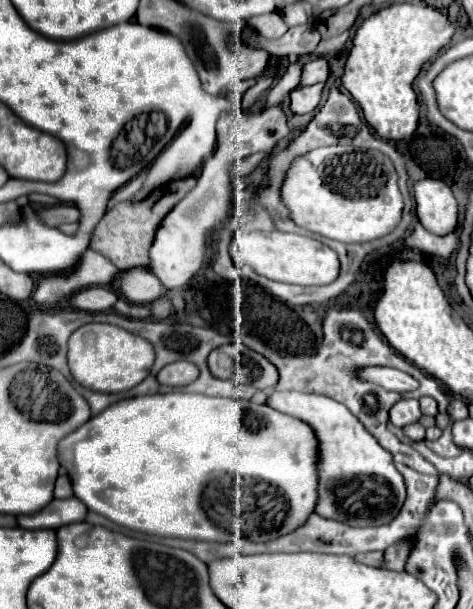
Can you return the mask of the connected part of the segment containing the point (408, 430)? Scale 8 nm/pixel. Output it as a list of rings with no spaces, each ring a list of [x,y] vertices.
[[[413,422],[413,424],[407,424],[407,426],[403,428],[403,434],[405,434],[409,440],[417,442],[417,440],[423,440],[423,438],[425,438],[425,428],[423,428],[419,422]]]

